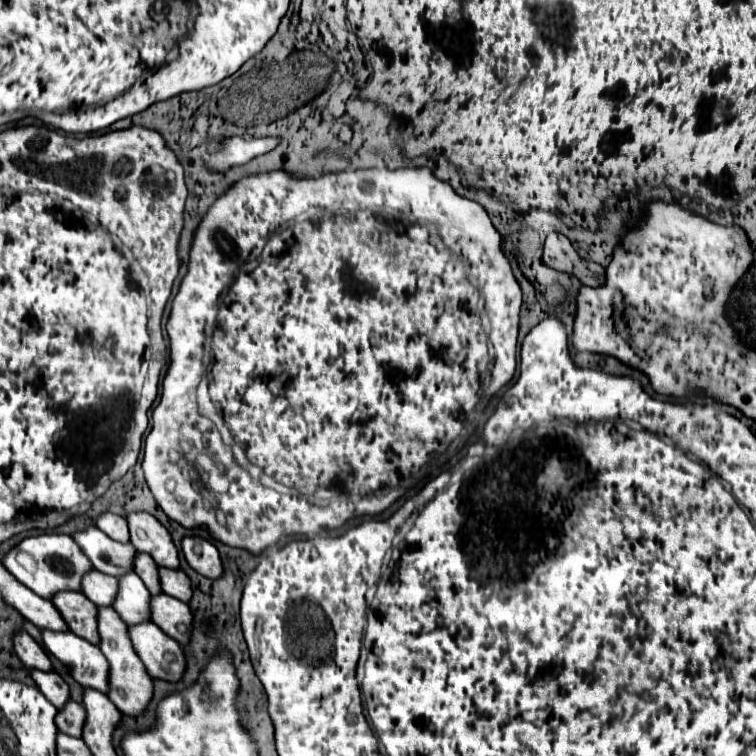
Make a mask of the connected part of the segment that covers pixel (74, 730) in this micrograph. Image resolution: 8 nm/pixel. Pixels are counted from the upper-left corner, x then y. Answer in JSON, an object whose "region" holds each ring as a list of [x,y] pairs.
{"region":[[[73,700],[67,702],[67,706],[63,710],[59,710],[55,724],[61,732],[73,736],[73,738],[81,738],[81,726],[85,724],[85,708]]]}

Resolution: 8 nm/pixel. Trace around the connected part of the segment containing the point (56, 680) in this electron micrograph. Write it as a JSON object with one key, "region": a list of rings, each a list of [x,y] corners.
{"region":[[[31,670],[31,676],[37,682],[39,690],[45,694],[45,698],[51,704],[55,704],[55,708],[61,708],[61,704],[65,704],[69,700],[69,686],[57,672]]]}

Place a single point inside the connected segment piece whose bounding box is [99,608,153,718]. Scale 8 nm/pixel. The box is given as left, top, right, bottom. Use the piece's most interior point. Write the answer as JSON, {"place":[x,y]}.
{"place":[131,691]}

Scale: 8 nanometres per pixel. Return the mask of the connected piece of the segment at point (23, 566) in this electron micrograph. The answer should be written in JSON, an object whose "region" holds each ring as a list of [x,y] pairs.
{"region":[[[41,534],[25,538],[5,556],[3,564],[21,584],[25,584],[45,600],[53,600],[53,594],[59,594],[61,590],[81,592],[81,578],[85,576],[85,572],[93,570],[93,564],[89,562],[89,558],[85,558],[85,554],[81,554],[77,542],[73,542],[73,538],[65,534]]]}

